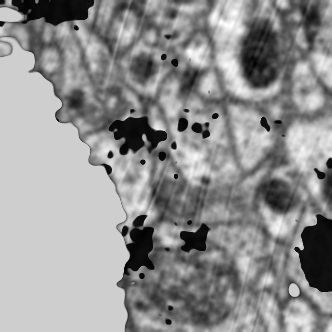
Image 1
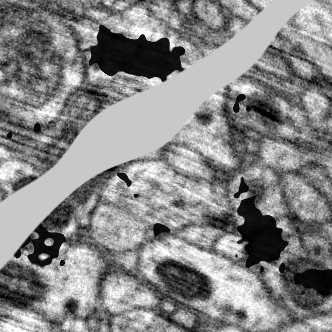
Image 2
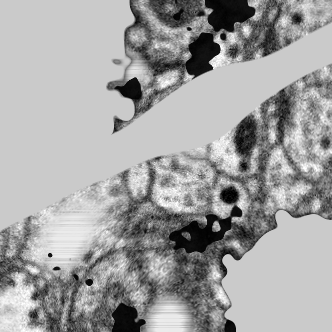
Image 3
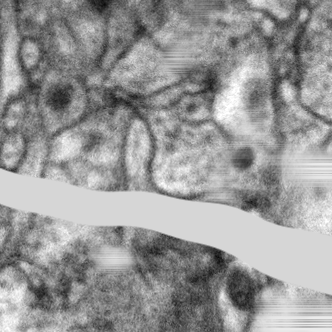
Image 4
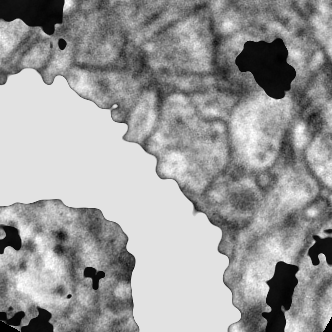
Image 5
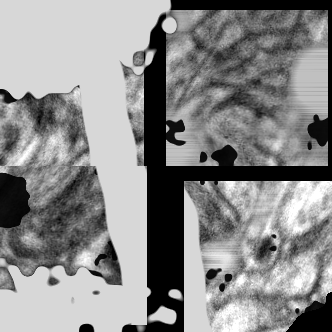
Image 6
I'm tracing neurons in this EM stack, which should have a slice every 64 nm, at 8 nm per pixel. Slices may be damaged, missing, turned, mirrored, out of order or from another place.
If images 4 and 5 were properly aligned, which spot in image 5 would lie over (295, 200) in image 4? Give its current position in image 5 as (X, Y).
(261, 236)

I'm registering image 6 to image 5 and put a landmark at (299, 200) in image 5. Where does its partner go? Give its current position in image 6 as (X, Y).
(292, 286)

